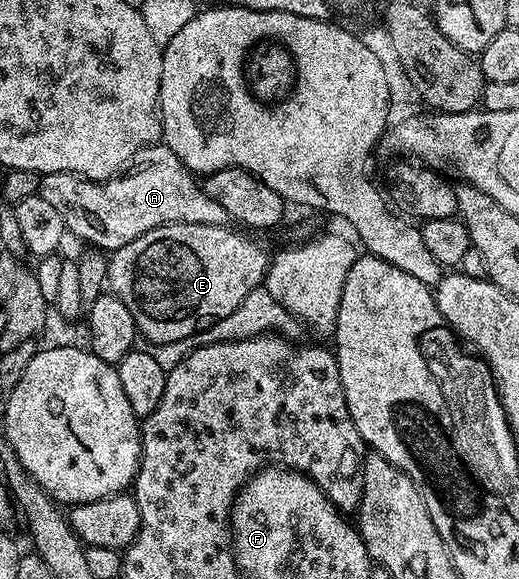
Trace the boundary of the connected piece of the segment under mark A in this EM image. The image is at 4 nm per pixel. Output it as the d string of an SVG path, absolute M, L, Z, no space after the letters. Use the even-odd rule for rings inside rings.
M164 145L144 147L139 153L135 153L133 162L126 170L104 181L82 179L80 175L68 175L67 173L43 175L37 194L57 210L59 217L63 217L66 232L70 236L78 235L85 245L106 253L118 251L123 245L135 241L135 237L143 237L143 233L163 225L186 223L187 225L223 227L230 222L227 209L223 209L219 201L211 201L211 197L207 197L204 186L198 182L193 172L185 168L183 161L179 161L175 152Z

